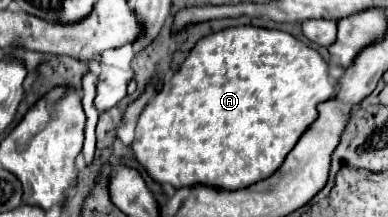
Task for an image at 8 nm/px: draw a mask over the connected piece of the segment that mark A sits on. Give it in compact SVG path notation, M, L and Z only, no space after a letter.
M250 25L222 29L218 33L212 33L212 35L204 37L204 39L200 39L194 45L194 49L190 51L188 59L180 65L180 69L176 71L176 75L172 77L172 81L166 83L166 85L162 85L162 89L156 93L156 97L142 109L140 119L136 123L136 139L132 143L132 151L134 151L136 161L160 185L162 183L168 183L168 185L172 185L176 189L180 189L180 187L192 187L192 185L210 185L210 187L218 187L218 189L226 189L226 191L246 189L248 185L254 185L258 181L262 181L262 179L268 179L272 173L276 173L280 169L284 157L298 143L298 139L306 131L306 127L316 119L316 105L322 103L322 101L326 101L328 97L332 97L334 91L336 91L336 85L328 77L326 63L320 57L320 53L314 51L314 49L310 49L308 45L304 45L302 41L298 41L296 37L292 37L290 33L276 31L276 29L262 29L262 27Z

